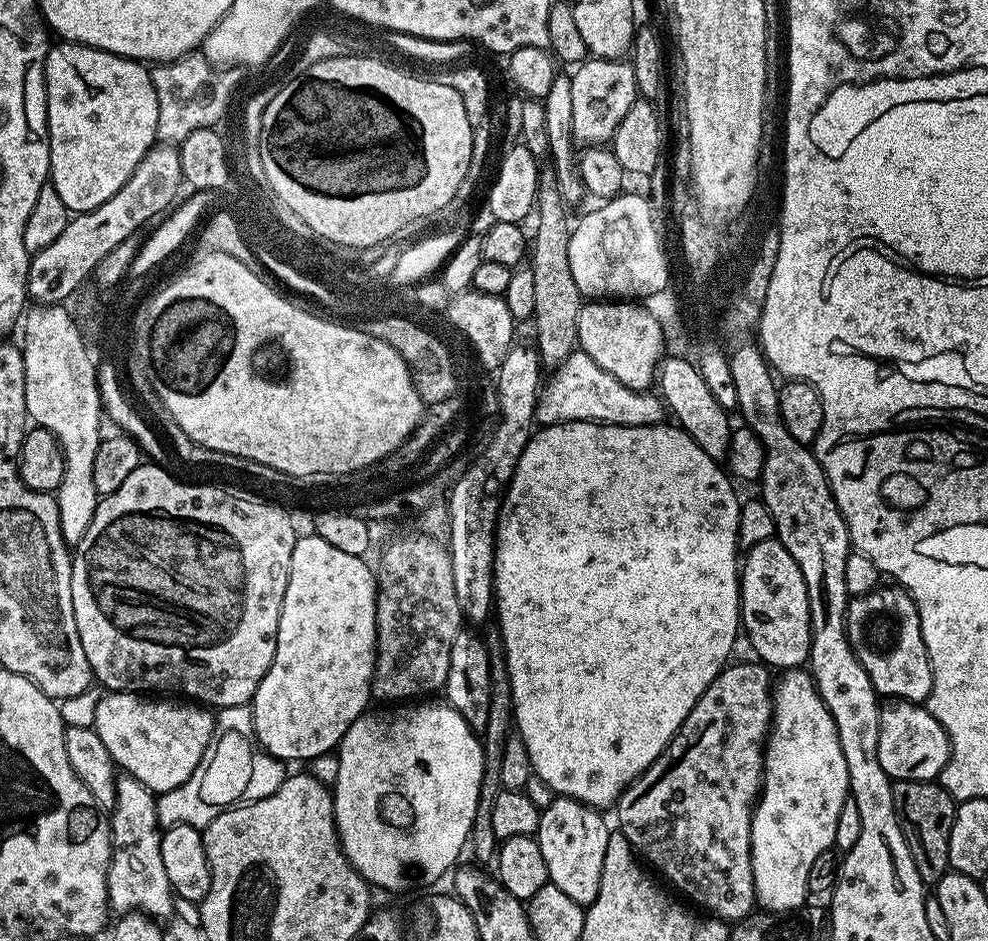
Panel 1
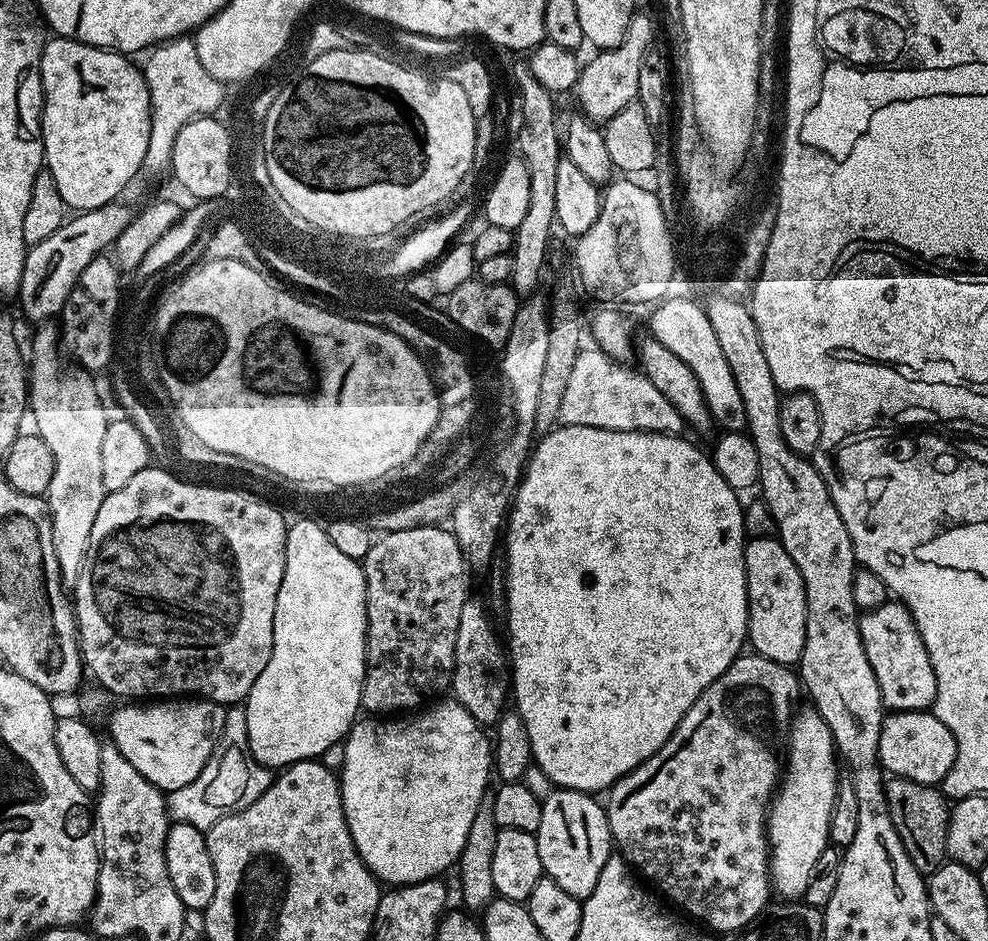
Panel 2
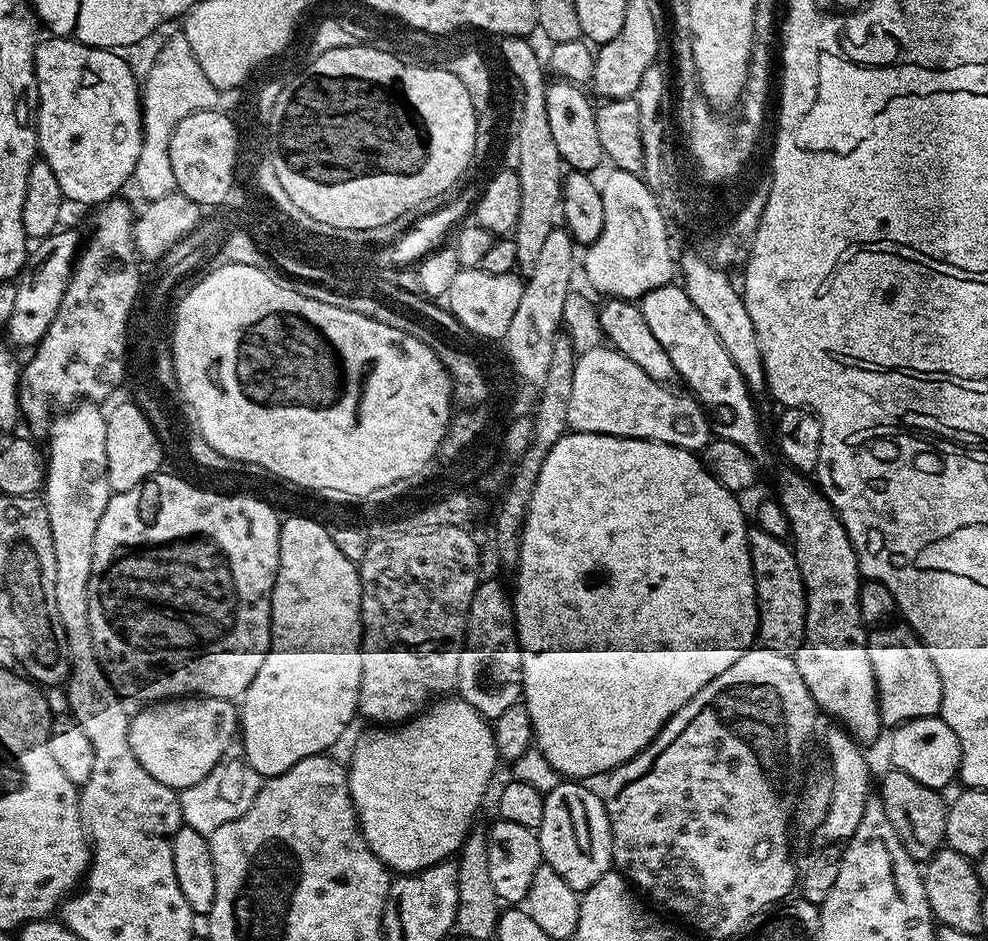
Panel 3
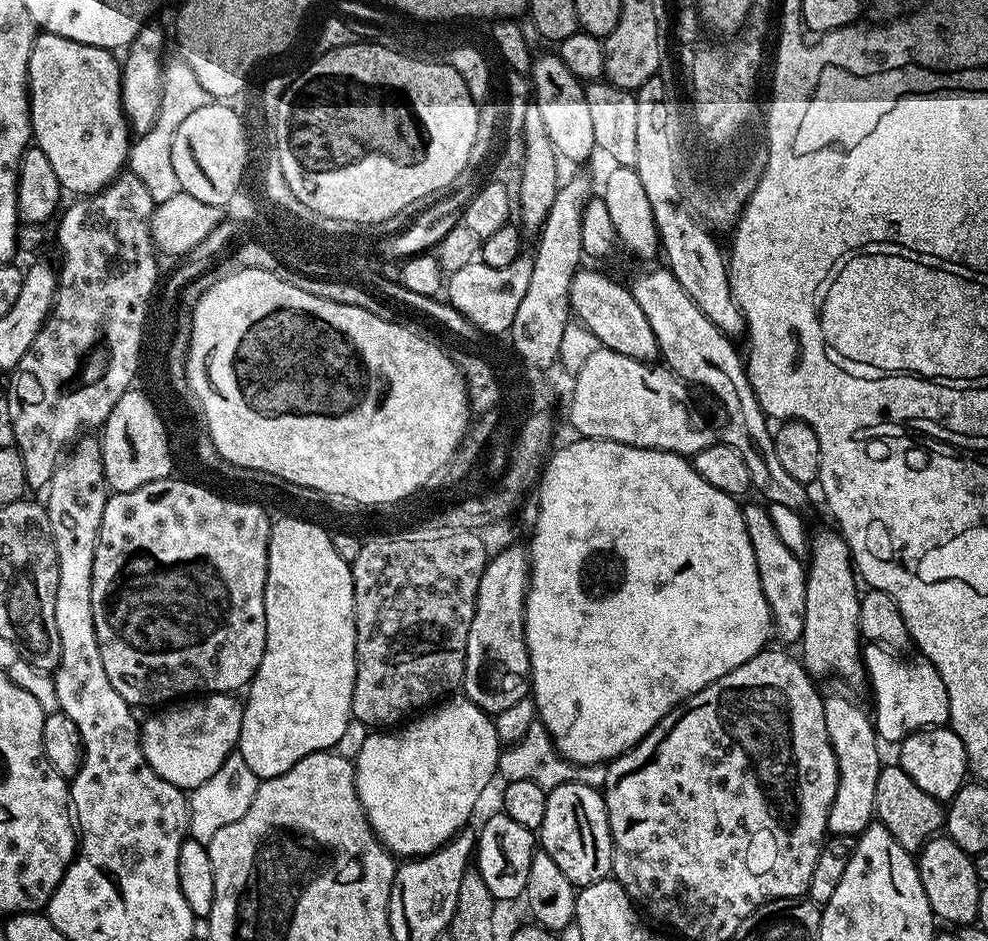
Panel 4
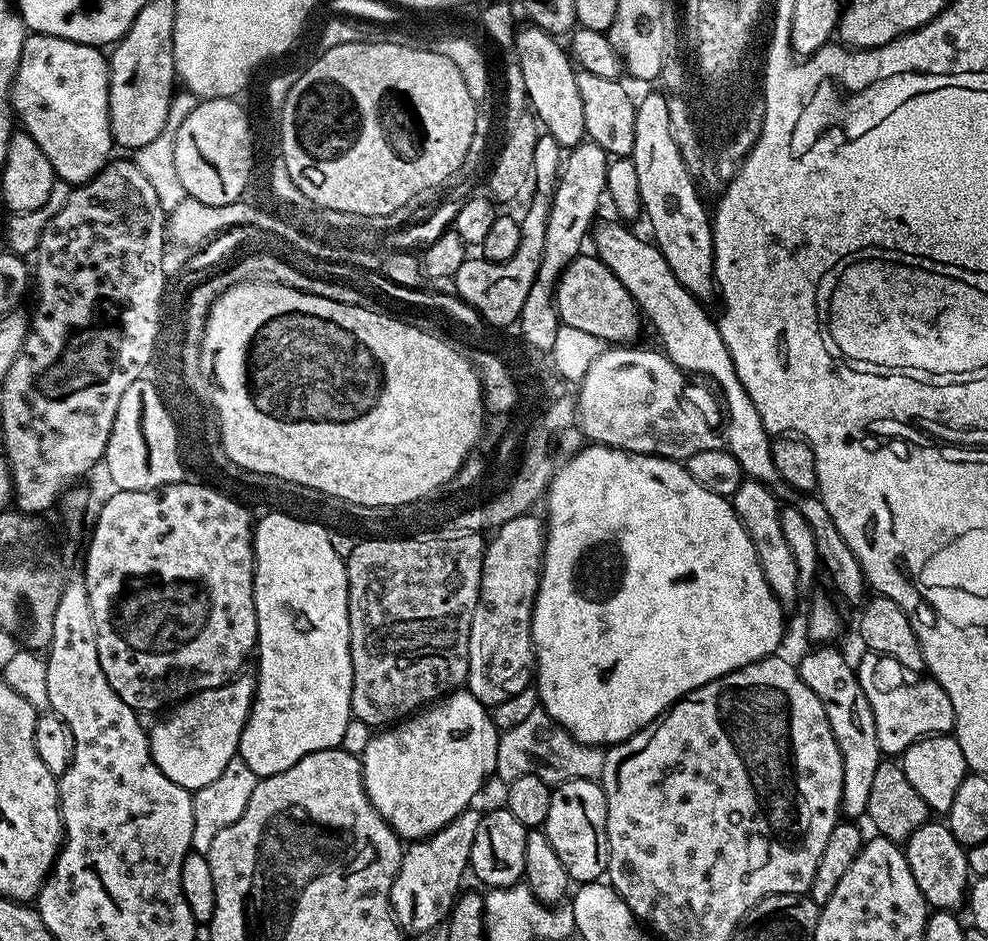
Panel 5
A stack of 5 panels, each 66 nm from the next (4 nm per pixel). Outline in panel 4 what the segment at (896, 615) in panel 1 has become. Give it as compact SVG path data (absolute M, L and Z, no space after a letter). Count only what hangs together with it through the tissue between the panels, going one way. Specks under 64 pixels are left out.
M869 643L863 645L862 659L867 683L872 683L872 696L876 699L874 723L881 741L889 740L892 746L896 746L923 728L939 728L949 723L950 694L946 694L946 682L942 682L931 662L923 658L900 660L904 658L879 644Z

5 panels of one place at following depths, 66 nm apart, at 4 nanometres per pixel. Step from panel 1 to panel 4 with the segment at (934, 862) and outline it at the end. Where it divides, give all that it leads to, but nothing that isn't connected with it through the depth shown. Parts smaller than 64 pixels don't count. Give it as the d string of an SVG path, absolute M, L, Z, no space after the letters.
M885 763L878 774L878 790L874 794L876 803L875 819L890 834L894 834L894 842L902 846L902 850L916 854L923 848L927 840L931 840L945 827L946 808L941 801L934 799L926 790L921 790L914 783L914 778L902 770L899 763Z

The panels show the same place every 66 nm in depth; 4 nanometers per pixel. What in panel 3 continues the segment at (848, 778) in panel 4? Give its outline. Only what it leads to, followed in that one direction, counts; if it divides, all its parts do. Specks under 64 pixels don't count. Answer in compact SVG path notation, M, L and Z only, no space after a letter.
M832 726L824 736L824 744L832 759L832 780L830 779L830 806L818 832L825 836L825 841L846 842L854 834L854 830L858 830L862 814L866 814L866 802L874 792L874 776L872 780L872 768L864 757L865 749L847 728Z

